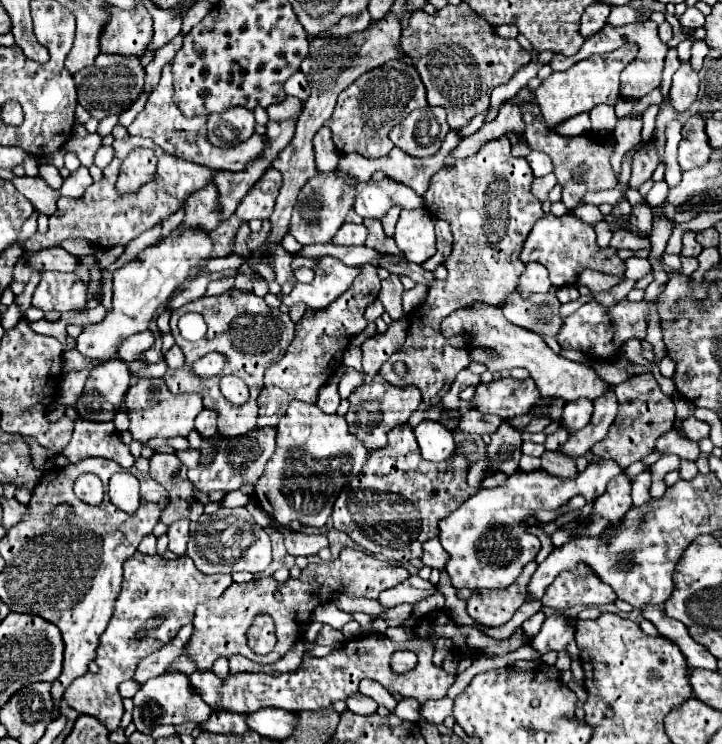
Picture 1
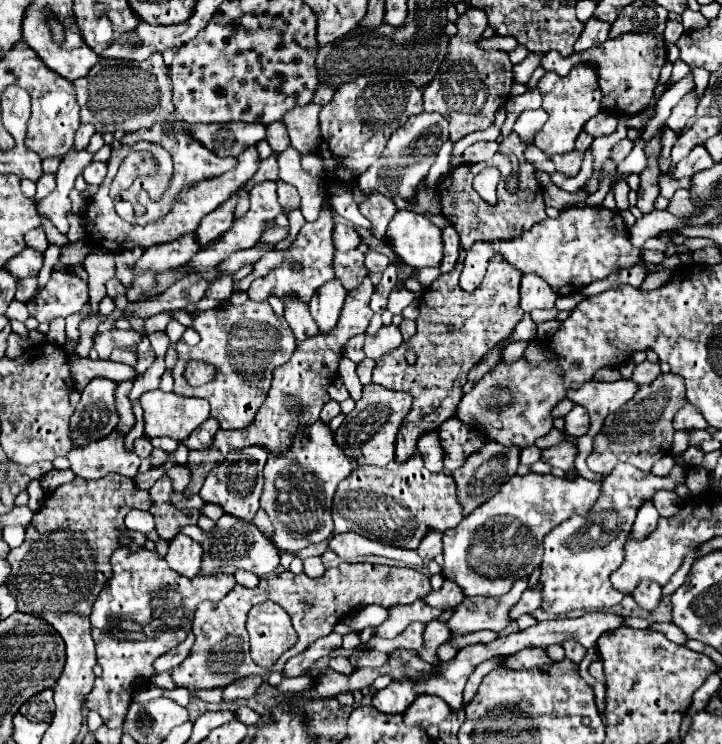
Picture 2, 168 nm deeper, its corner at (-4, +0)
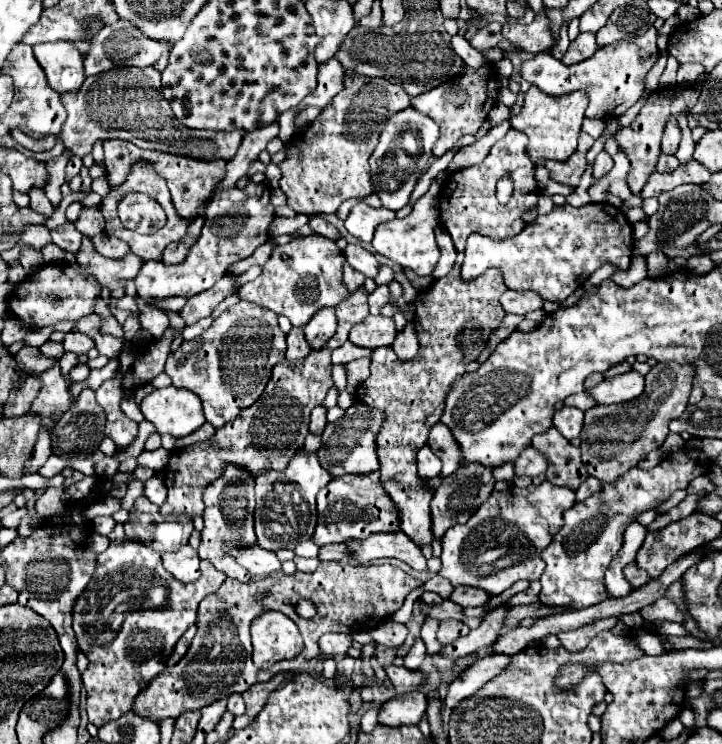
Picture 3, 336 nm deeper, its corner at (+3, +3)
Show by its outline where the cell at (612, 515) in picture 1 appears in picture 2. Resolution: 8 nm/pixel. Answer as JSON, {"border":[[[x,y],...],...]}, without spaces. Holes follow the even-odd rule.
{"border":[[[628,463],[616,465],[616,469],[602,481],[602,491],[592,507],[592,513],[584,517],[570,517],[552,529],[548,537],[544,537],[546,551],[540,567],[542,609],[560,615],[574,609],[602,611],[618,605],[624,593],[612,589],[610,573],[616,571],[624,561],[624,541],[628,541],[640,501],[652,499],[658,489],[674,491],[676,485],[686,481],[688,471],[690,467],[686,463],[676,463],[666,477],[656,477]]]}

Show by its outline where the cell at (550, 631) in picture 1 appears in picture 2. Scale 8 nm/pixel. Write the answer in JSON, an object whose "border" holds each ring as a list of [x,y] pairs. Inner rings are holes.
{"border":[[[522,649],[520,653],[514,653],[512,657],[506,657],[502,667],[506,669],[530,669],[530,667],[542,667],[550,665],[552,659],[546,655],[544,649]]]}

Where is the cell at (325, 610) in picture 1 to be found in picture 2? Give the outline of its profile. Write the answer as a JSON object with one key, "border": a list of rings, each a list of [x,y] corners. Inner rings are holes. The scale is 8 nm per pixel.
{"border":[[[368,605],[366,609],[354,613],[354,615],[348,615],[346,617],[346,625],[352,625],[356,629],[366,629],[366,627],[378,627],[382,625],[384,621],[388,619],[388,611],[380,605]]]}

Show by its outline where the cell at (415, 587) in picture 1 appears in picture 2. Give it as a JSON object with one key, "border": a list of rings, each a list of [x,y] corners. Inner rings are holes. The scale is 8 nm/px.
{"border":[[[444,581],[444,587],[440,591],[432,591],[424,601],[432,607],[440,607],[440,609],[452,609],[456,605],[460,605],[466,599],[464,591],[452,583],[452,581]]]}

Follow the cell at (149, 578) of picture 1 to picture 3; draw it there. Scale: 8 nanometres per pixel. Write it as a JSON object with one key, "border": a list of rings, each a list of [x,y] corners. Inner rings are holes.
{"border":[[[111,540],[111,546],[99,554],[97,570],[85,588],[85,594],[75,606],[75,634],[81,652],[89,658],[89,668],[83,672],[83,686],[87,690],[87,716],[89,722],[101,728],[103,724],[117,720],[121,714],[131,710],[133,698],[165,668],[173,646],[183,636],[183,632],[195,624],[197,606],[207,596],[217,592],[227,576],[219,572],[207,560],[201,560],[201,578],[189,584],[177,582],[161,564],[161,556],[147,544],[137,544],[129,540]]]}

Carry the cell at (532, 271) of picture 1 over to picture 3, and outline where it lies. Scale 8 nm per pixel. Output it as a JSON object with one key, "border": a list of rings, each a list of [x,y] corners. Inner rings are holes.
{"border":[[[509,288],[501,296],[501,304],[509,314],[527,314],[527,312],[543,308],[543,298],[533,290],[517,292]]]}

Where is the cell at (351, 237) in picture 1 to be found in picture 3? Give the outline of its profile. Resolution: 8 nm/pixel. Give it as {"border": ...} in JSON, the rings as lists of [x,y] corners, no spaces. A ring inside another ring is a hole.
{"border":[[[311,216],[311,222],[309,222],[309,226],[313,228],[313,232],[315,232],[315,234],[321,234],[321,236],[325,236],[325,238],[333,240],[333,242],[341,238],[339,230],[337,230],[333,224],[329,224],[327,220],[323,220],[321,216]]]}

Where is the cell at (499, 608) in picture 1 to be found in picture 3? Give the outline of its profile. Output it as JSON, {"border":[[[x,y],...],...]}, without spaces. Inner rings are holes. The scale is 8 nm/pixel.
{"border":[[[441,620],[439,622],[439,632],[437,632],[437,640],[445,646],[445,644],[451,644],[451,640],[459,638],[459,636],[465,636],[469,632],[469,628],[459,622],[459,620]]]}

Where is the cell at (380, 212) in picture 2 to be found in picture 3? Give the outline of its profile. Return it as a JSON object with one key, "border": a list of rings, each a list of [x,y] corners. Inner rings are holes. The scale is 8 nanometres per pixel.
{"border":[[[359,202],[351,208],[351,214],[345,220],[345,228],[361,242],[371,242],[375,228],[381,222],[387,222],[393,218],[395,218],[395,212],[389,208],[371,208],[365,202]]]}

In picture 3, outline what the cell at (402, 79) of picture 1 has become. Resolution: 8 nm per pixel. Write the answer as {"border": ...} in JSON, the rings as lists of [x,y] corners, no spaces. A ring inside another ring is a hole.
{"border":[[[359,74],[345,76],[343,90],[333,96],[333,100],[323,108],[323,112],[315,118],[315,122],[305,132],[301,132],[291,140],[293,148],[287,148],[287,158],[279,164],[283,174],[279,186],[287,196],[287,206],[301,214],[335,214],[341,202],[349,198],[365,198],[373,194],[373,184],[369,184],[369,174],[371,174],[369,156],[373,154],[379,142],[379,134],[385,122],[393,114],[409,106],[411,106],[409,94],[401,86],[395,86],[379,78],[365,78]]]}

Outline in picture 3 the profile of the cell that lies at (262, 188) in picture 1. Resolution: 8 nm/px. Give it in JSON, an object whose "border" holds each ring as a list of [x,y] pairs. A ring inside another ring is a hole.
{"border":[[[249,182],[243,190],[233,188],[215,194],[205,208],[205,226],[199,240],[189,248],[183,262],[169,266],[165,262],[145,262],[141,274],[135,278],[139,298],[167,298],[185,296],[191,298],[203,290],[209,290],[225,274],[227,266],[251,256],[257,246],[267,242],[267,226],[275,218],[275,208],[269,202],[269,186],[265,182]]]}

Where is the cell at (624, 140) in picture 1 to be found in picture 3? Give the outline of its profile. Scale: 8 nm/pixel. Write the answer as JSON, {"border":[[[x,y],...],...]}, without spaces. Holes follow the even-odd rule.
{"border":[[[601,150],[597,154],[597,160],[595,160],[595,166],[593,166],[593,178],[601,178],[605,176],[609,170],[613,168],[613,158],[607,150]]]}

